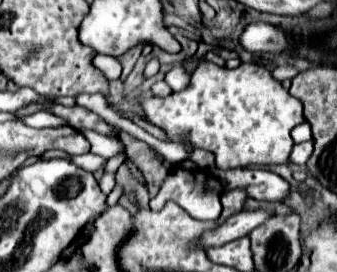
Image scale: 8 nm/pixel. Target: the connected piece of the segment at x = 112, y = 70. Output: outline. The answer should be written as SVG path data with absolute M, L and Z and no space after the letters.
M97 54L97 56L95 56L95 64L97 64L97 68L105 74L107 80L115 80L115 78L121 76L121 64L119 64L119 60L113 58L113 56Z

